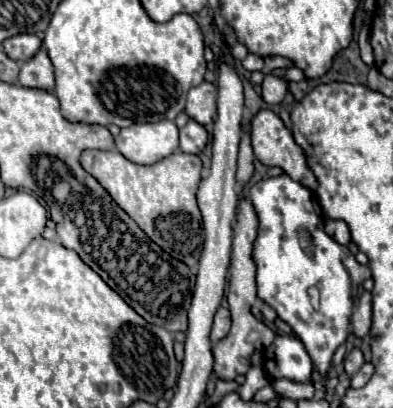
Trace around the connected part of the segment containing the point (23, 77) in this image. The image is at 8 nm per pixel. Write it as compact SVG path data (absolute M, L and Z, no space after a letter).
M41 48L31 60L23 62L19 72L19 84L25 88L39 88L39 90L53 92L55 86L53 66L45 48Z

